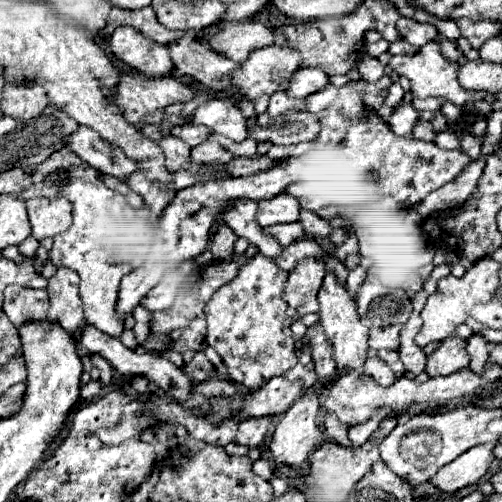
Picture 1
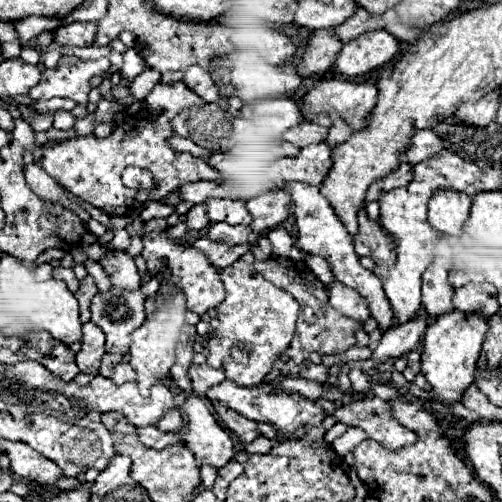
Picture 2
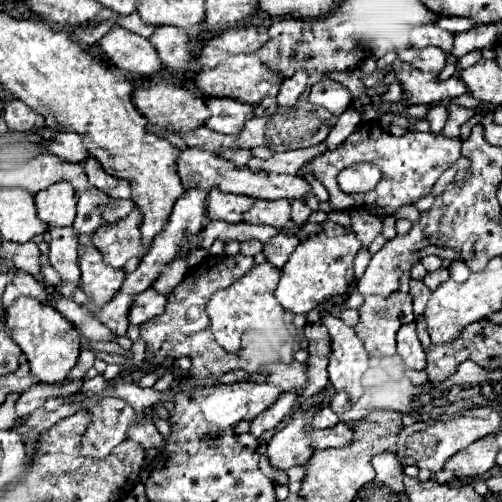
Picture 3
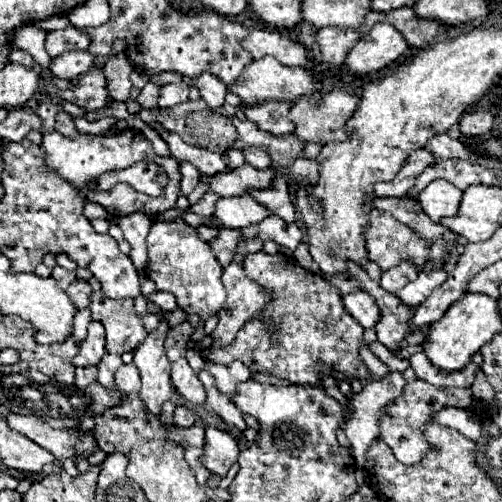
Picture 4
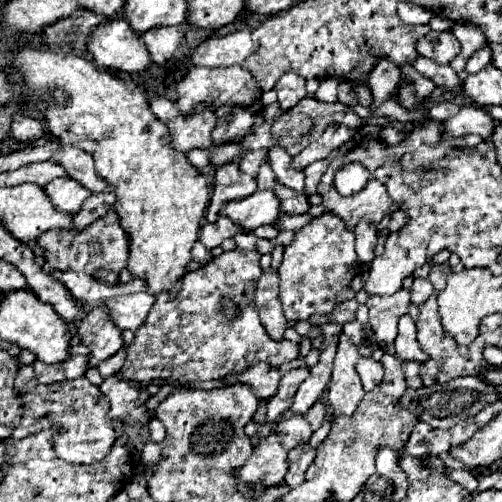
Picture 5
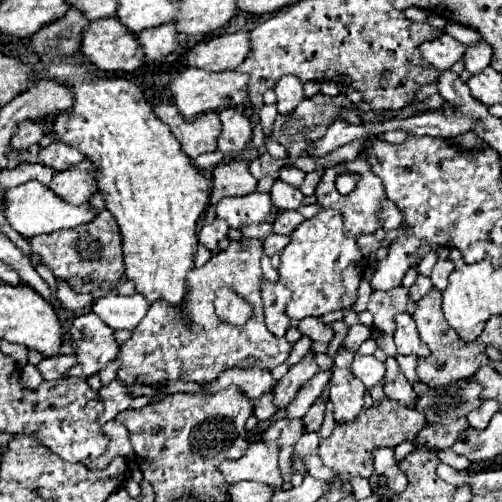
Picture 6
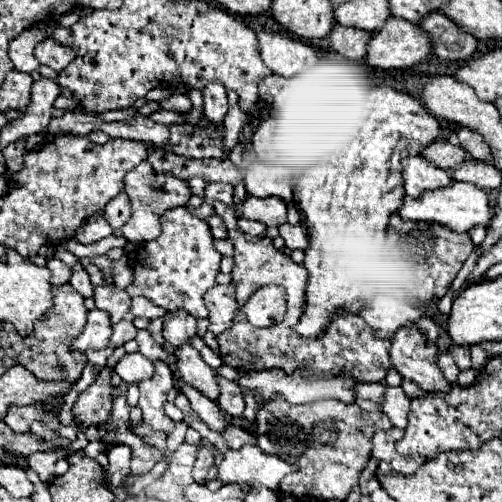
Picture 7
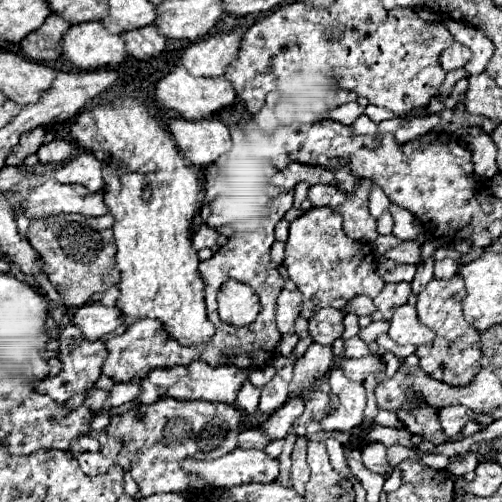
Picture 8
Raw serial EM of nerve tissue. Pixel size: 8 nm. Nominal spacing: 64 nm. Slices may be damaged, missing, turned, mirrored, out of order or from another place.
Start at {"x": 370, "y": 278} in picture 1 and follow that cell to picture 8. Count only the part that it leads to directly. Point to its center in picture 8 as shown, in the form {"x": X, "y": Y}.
{"x": 394, "y": 295}

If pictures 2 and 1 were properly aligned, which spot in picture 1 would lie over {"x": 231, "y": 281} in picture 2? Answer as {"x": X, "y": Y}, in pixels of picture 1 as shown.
{"x": 270, "y": 281}

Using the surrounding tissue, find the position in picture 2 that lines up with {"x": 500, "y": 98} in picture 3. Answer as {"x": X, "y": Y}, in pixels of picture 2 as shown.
{"x": 1, "y": 98}

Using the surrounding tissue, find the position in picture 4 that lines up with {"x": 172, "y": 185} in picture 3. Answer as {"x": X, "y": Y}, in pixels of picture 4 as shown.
{"x": 329, "y": 185}

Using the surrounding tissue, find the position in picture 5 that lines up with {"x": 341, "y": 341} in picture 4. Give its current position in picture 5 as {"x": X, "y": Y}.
{"x": 160, "y": 341}

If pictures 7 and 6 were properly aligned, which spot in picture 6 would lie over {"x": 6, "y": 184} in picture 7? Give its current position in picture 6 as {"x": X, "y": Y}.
{"x": 495, "y": 184}

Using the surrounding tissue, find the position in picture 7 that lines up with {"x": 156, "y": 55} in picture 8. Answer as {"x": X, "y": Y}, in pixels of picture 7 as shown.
{"x": 345, "y": 55}

